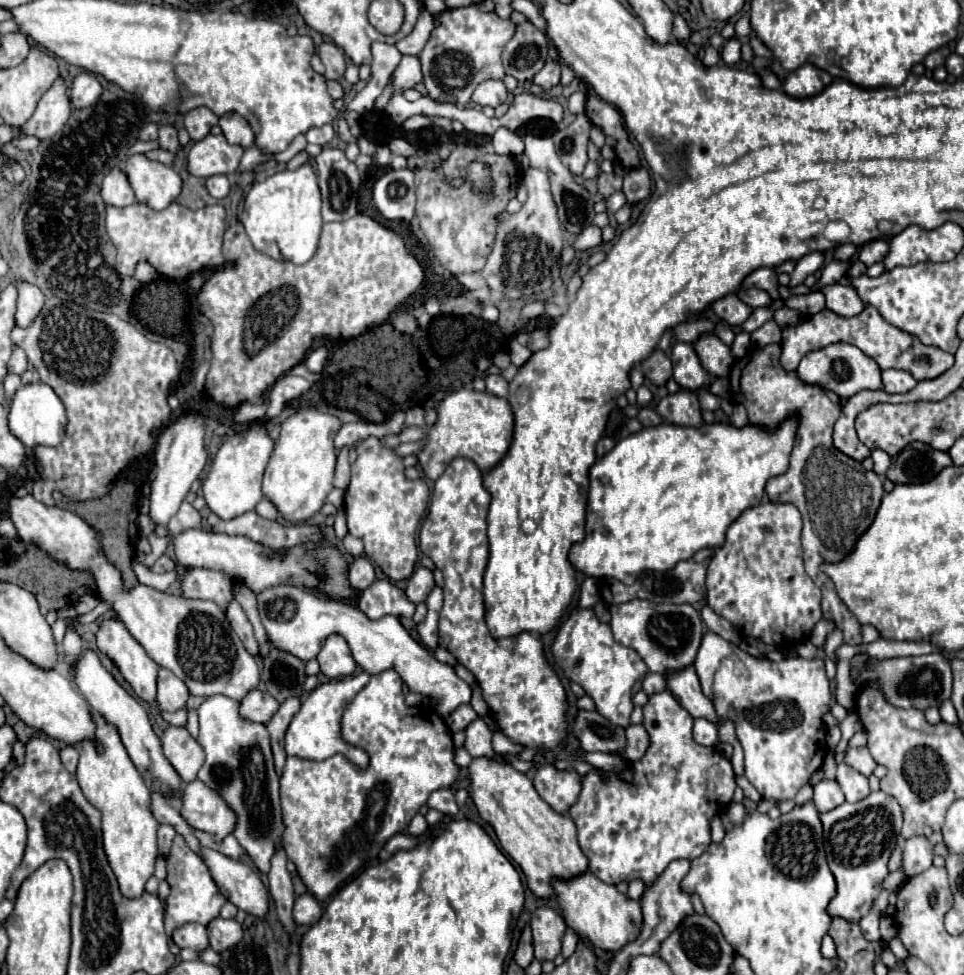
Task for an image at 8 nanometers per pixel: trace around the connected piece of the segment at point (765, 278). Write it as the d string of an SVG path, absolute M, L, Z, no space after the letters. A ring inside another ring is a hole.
M757 268L753 270L741 284L743 290L747 288L761 288L761 290L767 290L771 294L773 300L779 298L777 294L777 274L773 268Z

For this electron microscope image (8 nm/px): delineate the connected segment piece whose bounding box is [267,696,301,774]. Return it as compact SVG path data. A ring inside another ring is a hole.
M289 696L281 706L279 710L271 716L271 720L267 722L267 730L271 734L271 746L273 746L273 756L275 756L275 770L277 774L281 774L281 768L283 768L283 762L287 758L285 750L283 750L283 736L285 736L285 730L293 718L293 714L299 710L301 706L301 698L299 696Z

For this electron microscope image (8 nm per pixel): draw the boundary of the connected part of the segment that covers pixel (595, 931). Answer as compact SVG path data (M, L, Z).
M583 872L577 874L569 880L555 878L553 882L555 890L555 900L561 908L561 914L565 916L565 924L583 940L593 944L595 948L607 950L607 952L617 952L625 944L637 938L641 930L641 904L637 900L627 900L625 894L617 892L615 886L601 882L593 872Z

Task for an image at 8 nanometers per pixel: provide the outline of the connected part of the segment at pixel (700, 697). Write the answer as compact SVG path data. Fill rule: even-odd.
M693 666L673 670L667 674L665 680L667 680L669 692L679 698L681 706L693 718L711 718L711 722L717 722L713 702L701 692L701 684L699 684L699 678Z

